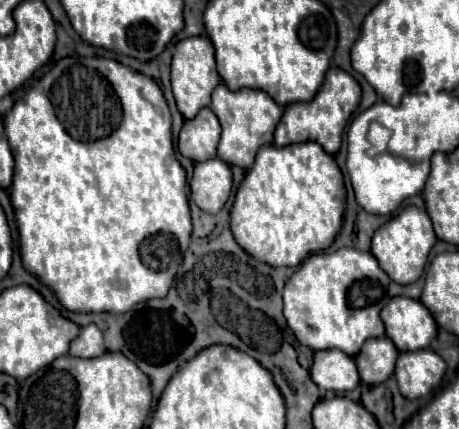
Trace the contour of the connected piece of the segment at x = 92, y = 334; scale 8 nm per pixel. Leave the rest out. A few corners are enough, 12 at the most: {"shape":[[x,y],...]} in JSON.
{"shape":[[96,324],[84,326],[72,340],[70,356],[96,358],[104,348]]}

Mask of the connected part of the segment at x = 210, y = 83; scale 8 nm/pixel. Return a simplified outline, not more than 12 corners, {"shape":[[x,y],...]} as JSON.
{"shape":[[180,40],[172,56],[172,90],[192,120],[210,106],[218,84],[212,42]]}

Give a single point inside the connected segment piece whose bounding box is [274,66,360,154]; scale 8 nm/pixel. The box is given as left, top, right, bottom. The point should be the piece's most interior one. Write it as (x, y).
(323, 120)

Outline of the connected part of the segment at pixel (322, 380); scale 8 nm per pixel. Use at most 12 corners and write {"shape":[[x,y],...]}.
{"shape":[[316,352],[310,374],[318,388],[348,392],[360,384],[354,358]]}

